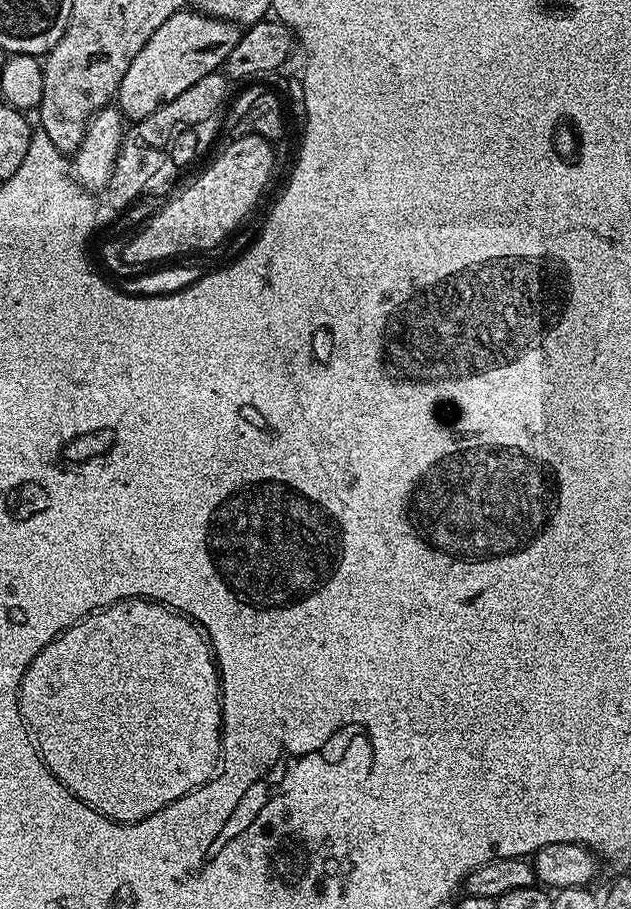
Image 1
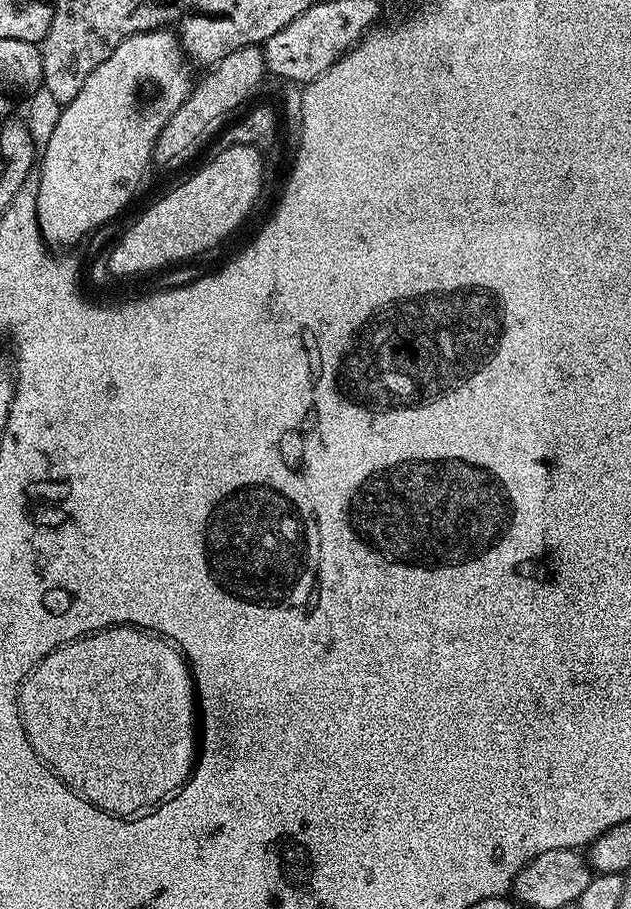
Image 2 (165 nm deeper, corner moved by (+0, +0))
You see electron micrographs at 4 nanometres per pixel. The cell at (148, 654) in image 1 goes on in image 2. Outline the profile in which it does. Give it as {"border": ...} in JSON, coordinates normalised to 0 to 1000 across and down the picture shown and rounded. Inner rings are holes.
{"border":[[[179,689],[143,695],[97,713],[87,713],[73,724],[67,724],[67,728],[60,728],[32,752],[32,793],[48,821],[89,850],[90,856],[162,892],[177,889],[177,893],[209,893],[209,889],[228,889],[228,884],[254,880],[254,876],[260,876],[266,867],[279,867],[279,862],[292,858],[292,849],[304,849],[314,835],[314,771],[298,727],[292,725],[285,714],[260,701],[208,689]]]}

